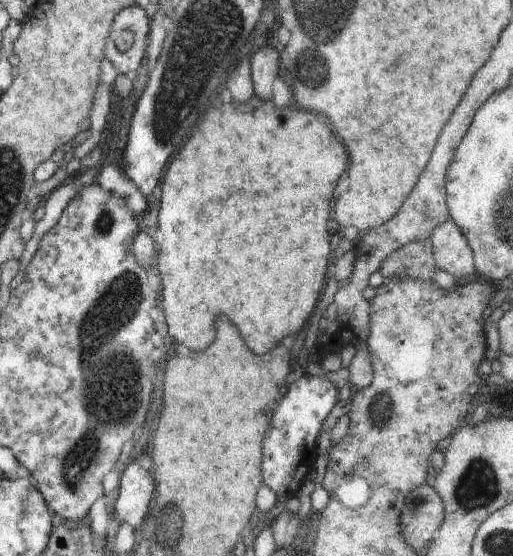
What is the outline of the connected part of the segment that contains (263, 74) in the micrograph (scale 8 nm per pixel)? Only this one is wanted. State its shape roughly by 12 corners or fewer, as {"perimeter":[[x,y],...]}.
{"perimeter":[[259,48],[250,60],[255,95],[272,100],[282,51]]}

